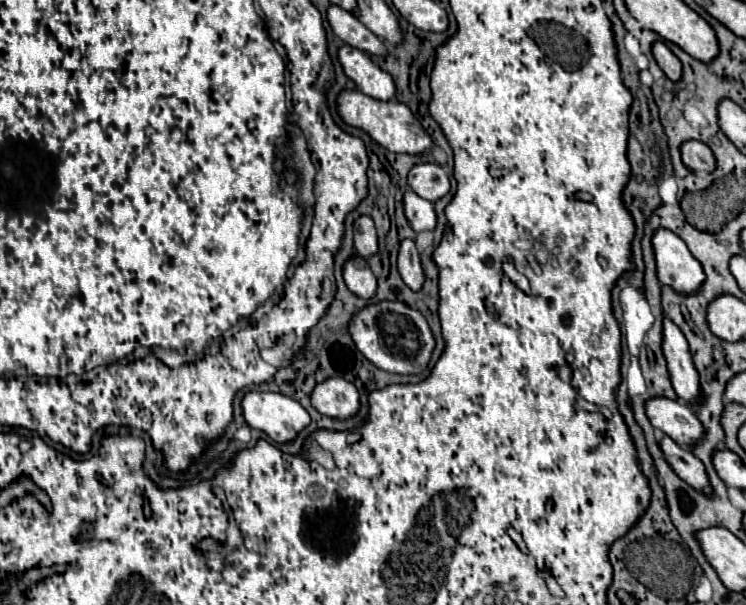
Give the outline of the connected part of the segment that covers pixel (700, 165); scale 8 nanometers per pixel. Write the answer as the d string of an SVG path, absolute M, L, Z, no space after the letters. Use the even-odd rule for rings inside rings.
M689 140L681 144L681 160L691 170L711 172L715 168L713 152L703 142L697 142L697 140Z

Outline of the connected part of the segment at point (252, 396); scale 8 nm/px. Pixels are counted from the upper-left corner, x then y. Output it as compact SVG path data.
M247 392L241 408L245 422L263 430L275 442L293 440L311 420L299 402L275 392Z

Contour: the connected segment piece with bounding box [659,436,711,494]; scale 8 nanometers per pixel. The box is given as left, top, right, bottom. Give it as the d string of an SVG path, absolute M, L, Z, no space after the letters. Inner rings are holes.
M663 436L659 446L661 446L661 452L663 452L665 460L669 462L669 466L673 468L673 472L679 478L683 478L689 486L693 486L693 488L697 488L705 494L711 492L703 464L687 448L677 446L669 436Z

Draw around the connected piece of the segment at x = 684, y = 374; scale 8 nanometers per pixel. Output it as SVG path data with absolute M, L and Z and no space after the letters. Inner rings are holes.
M663 316L663 354L667 360L669 380L679 398L687 402L695 402L699 398L699 374L693 366L689 346L681 330Z

